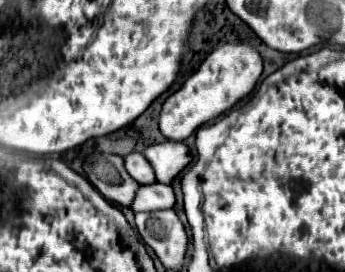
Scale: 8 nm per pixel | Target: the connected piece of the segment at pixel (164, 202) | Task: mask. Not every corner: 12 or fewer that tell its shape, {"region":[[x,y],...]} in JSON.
{"region":[[142,185],[132,211],[172,209],[172,185]]}

